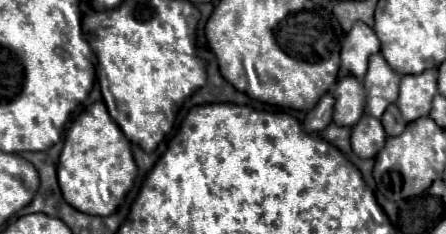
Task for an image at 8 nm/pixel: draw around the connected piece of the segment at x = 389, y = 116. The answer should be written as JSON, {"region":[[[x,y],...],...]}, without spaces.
{"region":[[[389,105],[387,111],[383,113],[381,117],[381,123],[385,125],[385,133],[391,137],[391,135],[399,135],[403,129],[405,129],[405,121],[397,109],[397,105]]]}

